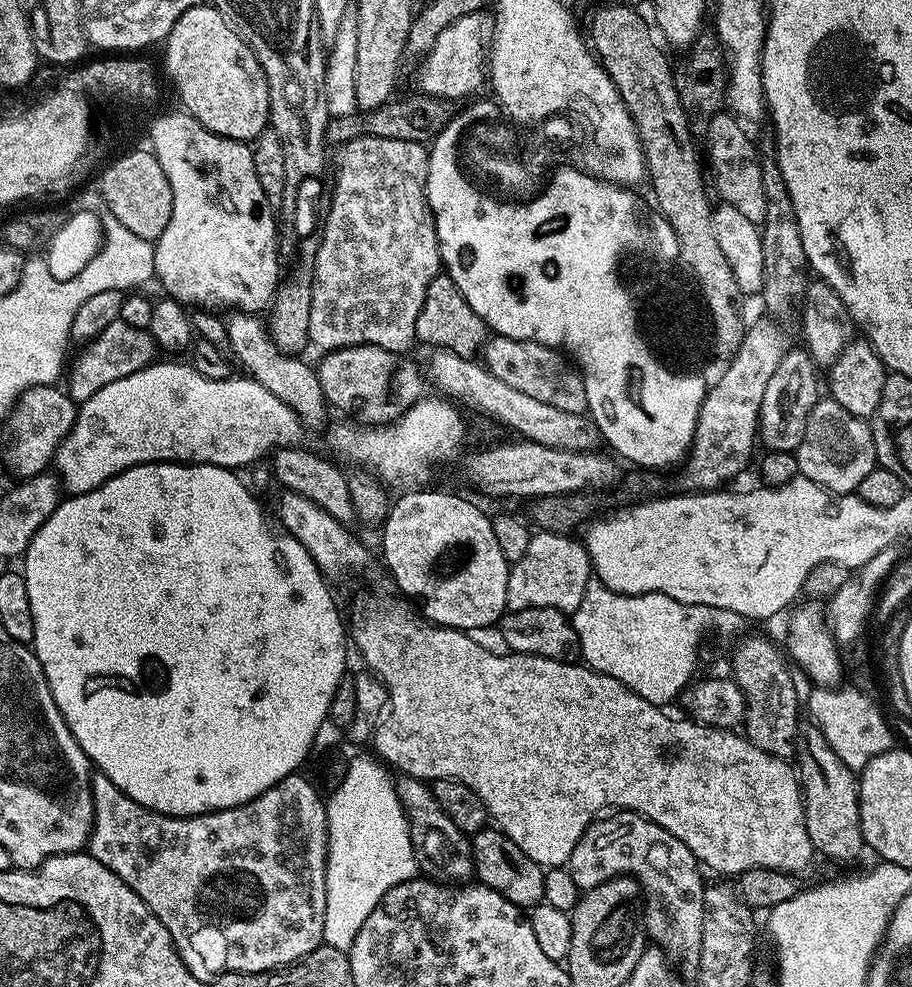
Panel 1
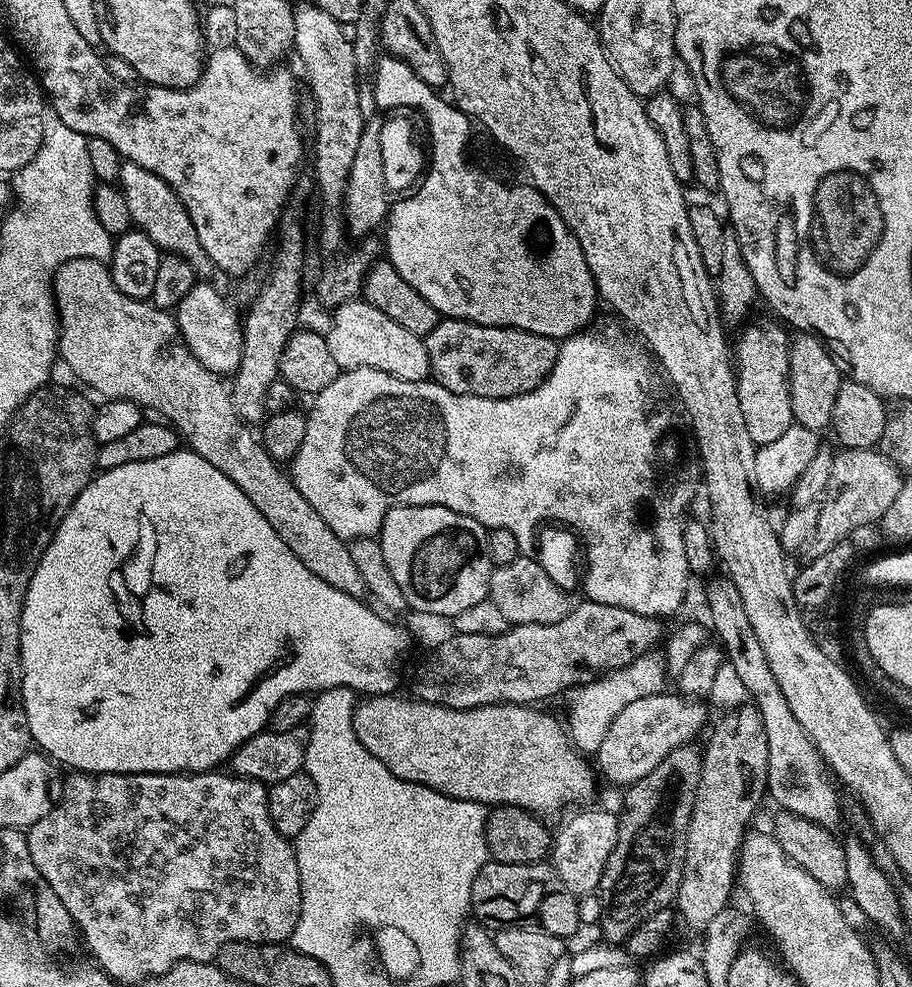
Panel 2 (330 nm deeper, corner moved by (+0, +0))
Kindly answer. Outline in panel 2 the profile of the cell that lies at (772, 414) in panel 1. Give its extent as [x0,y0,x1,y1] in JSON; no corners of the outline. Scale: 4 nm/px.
[788,333,844,431]

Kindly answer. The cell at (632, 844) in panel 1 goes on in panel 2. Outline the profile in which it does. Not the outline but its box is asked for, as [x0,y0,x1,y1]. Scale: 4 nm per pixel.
[550,808,620,897]

